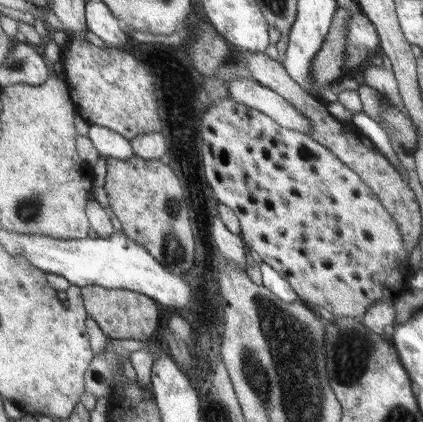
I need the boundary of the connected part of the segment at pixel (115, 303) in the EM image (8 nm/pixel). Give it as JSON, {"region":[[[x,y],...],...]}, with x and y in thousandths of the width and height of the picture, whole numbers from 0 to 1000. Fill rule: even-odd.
{"region":[[[225,675],[189,682],[189,699],[203,744],[232,773],[239,773],[241,791],[248,791],[255,801],[345,808],[355,803],[359,787],[374,773],[374,730],[369,730],[359,709],[343,699],[303,687],[251,685]]]}

